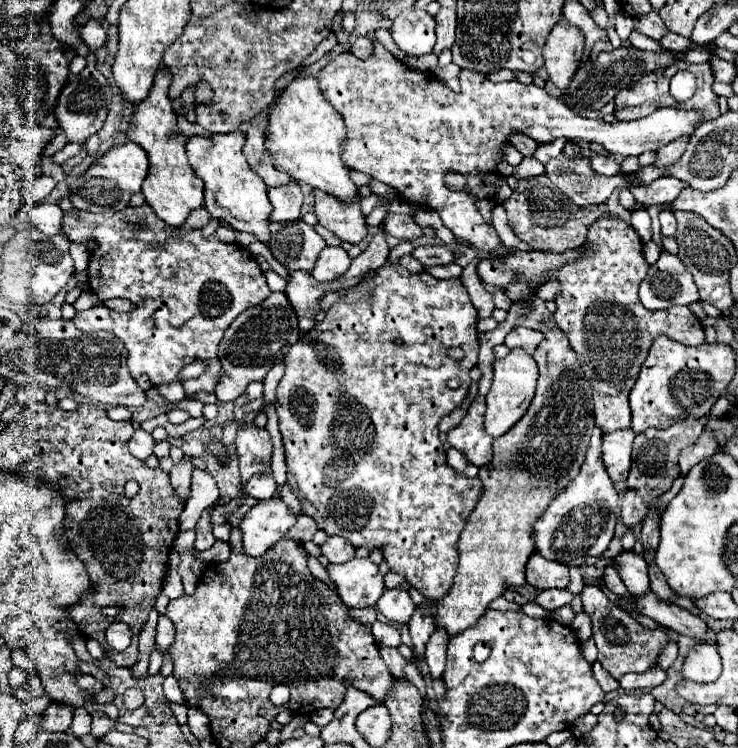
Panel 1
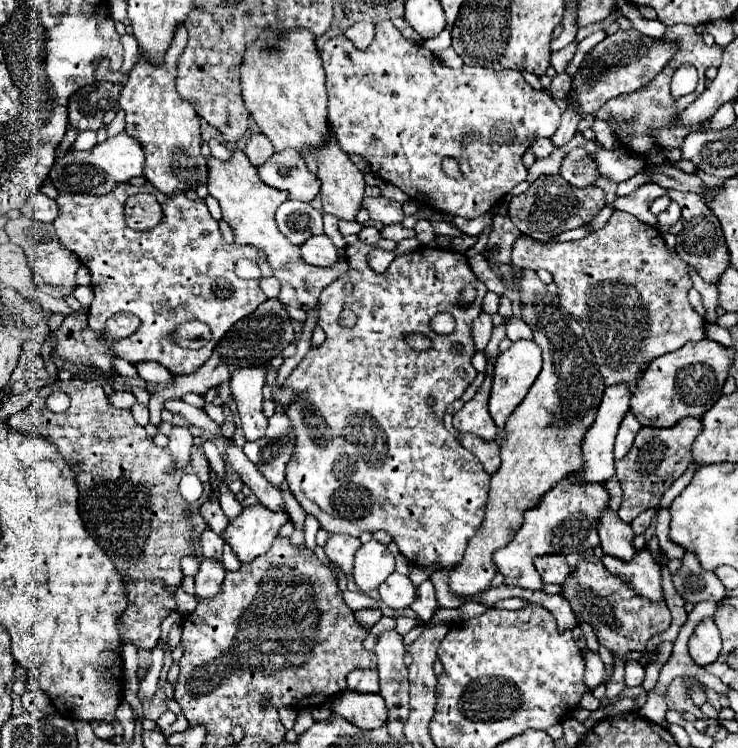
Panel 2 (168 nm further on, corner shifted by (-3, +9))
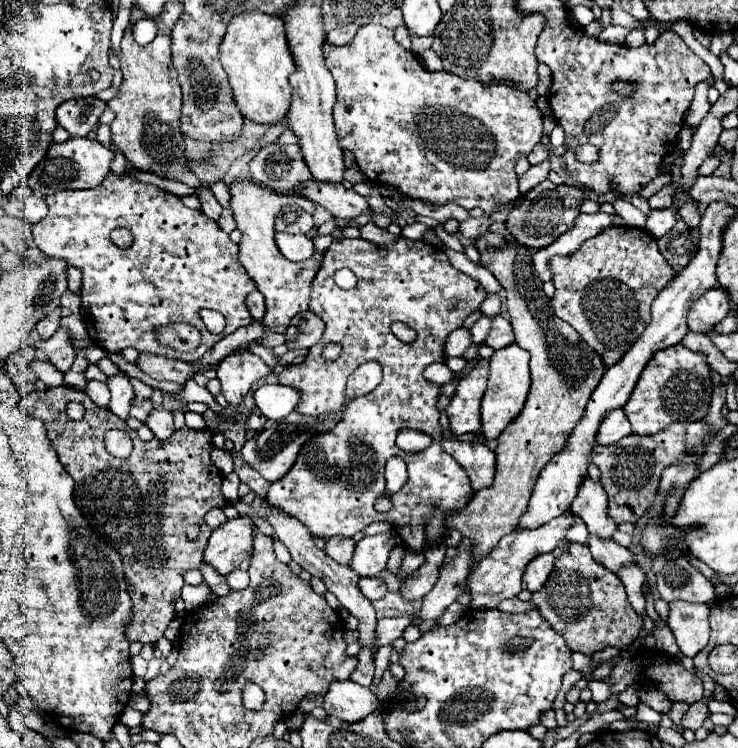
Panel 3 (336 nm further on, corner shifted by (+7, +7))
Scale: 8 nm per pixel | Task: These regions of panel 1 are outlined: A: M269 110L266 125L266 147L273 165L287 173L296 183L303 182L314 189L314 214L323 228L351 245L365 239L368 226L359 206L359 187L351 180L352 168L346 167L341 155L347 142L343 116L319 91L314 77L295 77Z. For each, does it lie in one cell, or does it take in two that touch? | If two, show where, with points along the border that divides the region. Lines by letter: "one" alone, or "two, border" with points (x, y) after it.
A: two, border (314, 189), (329, 193), (344, 203), (350, 203), (353, 200), (357, 201)

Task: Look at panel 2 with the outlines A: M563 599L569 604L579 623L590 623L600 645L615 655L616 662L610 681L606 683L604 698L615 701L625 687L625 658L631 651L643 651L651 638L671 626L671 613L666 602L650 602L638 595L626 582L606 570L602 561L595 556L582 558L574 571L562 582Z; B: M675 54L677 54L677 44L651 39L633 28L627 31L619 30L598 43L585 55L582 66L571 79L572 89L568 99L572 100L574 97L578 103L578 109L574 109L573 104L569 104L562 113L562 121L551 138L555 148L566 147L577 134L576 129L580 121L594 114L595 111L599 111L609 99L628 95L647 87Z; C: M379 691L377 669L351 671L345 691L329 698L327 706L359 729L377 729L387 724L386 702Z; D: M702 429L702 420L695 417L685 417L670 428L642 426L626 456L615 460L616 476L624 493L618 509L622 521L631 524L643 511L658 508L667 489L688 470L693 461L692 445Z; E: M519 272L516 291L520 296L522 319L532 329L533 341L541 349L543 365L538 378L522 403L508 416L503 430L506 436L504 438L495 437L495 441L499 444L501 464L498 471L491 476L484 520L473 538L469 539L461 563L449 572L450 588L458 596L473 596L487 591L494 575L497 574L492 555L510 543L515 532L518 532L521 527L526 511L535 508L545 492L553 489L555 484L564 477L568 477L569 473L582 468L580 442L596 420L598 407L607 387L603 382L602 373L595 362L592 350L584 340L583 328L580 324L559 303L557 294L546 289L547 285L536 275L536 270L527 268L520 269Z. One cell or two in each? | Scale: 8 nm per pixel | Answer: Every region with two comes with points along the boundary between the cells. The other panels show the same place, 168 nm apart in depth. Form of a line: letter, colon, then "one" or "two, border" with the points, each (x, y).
A: one
B: one
C: two, border (346, 688), (363, 693), (378, 693)
D: one
E: one

